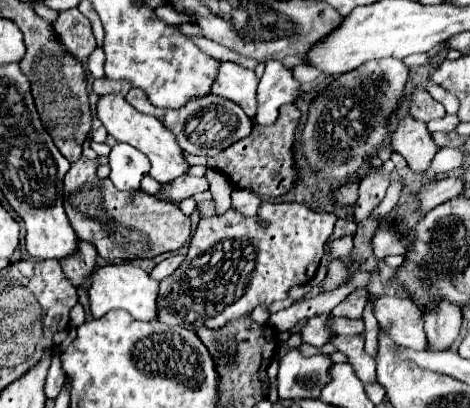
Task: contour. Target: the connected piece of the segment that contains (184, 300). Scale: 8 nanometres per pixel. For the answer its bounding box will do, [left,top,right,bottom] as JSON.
[160,202,336,328]

